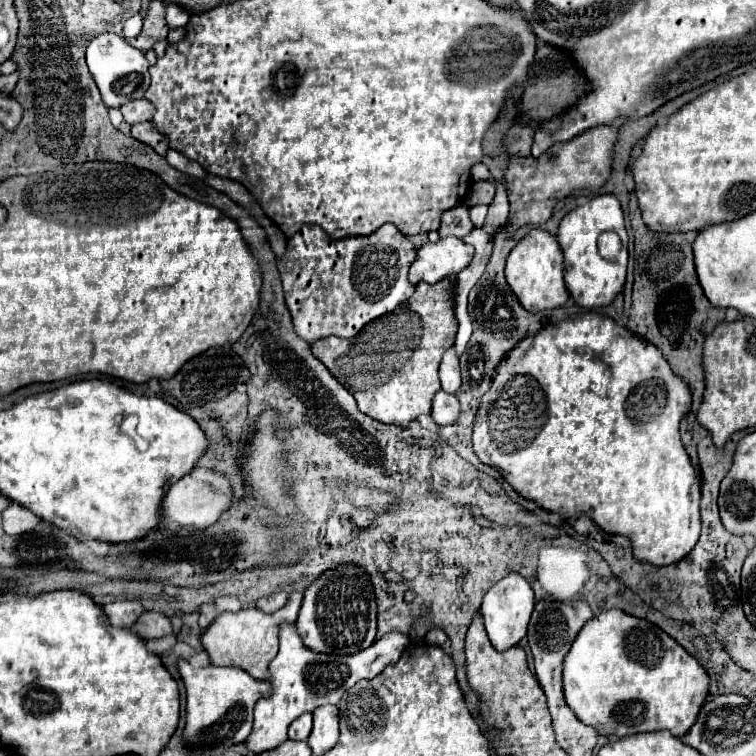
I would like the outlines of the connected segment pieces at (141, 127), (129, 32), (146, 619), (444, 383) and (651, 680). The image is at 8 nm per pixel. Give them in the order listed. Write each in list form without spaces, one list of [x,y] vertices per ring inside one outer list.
[[[151,121],[133,125],[131,127],[131,137],[135,137],[137,141],[153,147],[161,157],[165,157],[165,153],[169,149],[169,141],[165,141],[165,137],[161,137],[161,133],[157,133],[157,129],[155,129],[155,125]]]
[[[135,15],[133,19],[127,19],[125,27],[123,27],[123,37],[127,37],[127,39],[137,37],[141,33],[141,25],[143,25],[143,21],[139,15]]]
[[[145,611],[131,629],[147,641],[149,639],[159,639],[159,637],[173,631],[169,617],[165,617],[163,613],[157,613],[157,611]]]
[[[451,347],[443,359],[441,359],[441,367],[439,367],[439,377],[441,377],[441,387],[447,393],[457,393],[457,389],[461,387],[461,375],[459,375],[459,357],[455,353],[455,347]]]
[[[611,609],[585,623],[581,633],[573,641],[569,657],[565,657],[563,691],[573,713],[585,725],[599,729],[599,735],[627,737],[635,733],[667,729],[673,735],[683,737],[697,721],[699,709],[709,695],[709,675],[695,657],[691,657],[673,637],[669,637],[657,625],[631,617],[619,609]]]

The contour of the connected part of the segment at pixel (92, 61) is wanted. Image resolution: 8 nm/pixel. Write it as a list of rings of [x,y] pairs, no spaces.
[[[103,33],[95,37],[87,47],[87,65],[101,91],[101,99],[107,107],[121,107],[131,99],[139,99],[149,87],[149,63],[143,51],[131,47],[119,35]]]

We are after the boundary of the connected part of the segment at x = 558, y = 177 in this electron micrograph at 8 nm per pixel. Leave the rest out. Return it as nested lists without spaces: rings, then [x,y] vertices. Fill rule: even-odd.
[[[597,127],[577,135],[567,143],[555,143],[539,159],[509,157],[505,169],[505,189],[509,195],[509,233],[523,225],[543,225],[551,219],[557,201],[569,197],[577,189],[597,191],[611,173],[611,149],[617,141],[617,129]]]

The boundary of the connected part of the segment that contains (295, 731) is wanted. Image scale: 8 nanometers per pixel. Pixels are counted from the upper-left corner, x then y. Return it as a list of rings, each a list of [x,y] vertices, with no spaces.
[[[303,713],[289,725],[289,739],[305,741],[311,733],[311,713]]]

